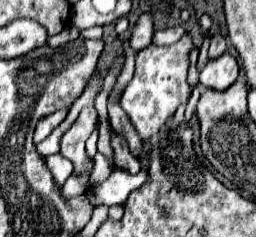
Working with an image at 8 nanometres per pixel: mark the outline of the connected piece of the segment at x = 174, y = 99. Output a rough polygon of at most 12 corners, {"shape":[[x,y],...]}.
{"shape":[[190,35],[136,53],[120,97],[142,141],[190,101]]}

